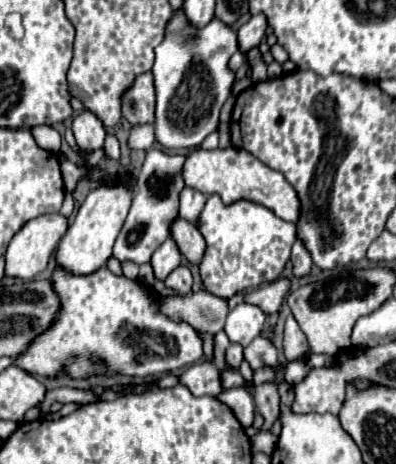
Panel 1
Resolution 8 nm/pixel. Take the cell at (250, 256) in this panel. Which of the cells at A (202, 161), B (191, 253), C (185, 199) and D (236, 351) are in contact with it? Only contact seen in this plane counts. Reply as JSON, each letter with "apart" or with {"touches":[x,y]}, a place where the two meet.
{"A":{"touches":[256,202]},"B":{"touches":[204,242]},"C":{"touches":[201,210]},"D":"apart"}

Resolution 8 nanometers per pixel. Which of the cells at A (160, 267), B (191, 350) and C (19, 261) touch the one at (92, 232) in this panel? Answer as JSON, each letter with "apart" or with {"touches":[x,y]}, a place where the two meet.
{"A":"apart","B":{"touches":[79,274]},"C":{"touches":[61,238]}}

